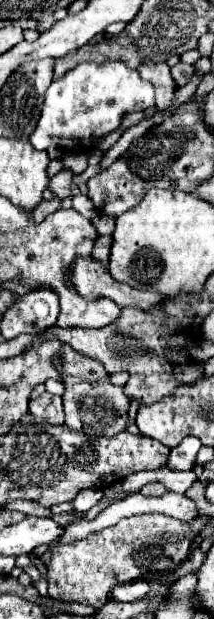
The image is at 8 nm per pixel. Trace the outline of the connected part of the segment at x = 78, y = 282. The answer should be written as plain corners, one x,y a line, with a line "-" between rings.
78,258
70,264
66,286
74,288
82,298
96,300
96,298
110,298
120,308
132,306
140,310
148,310
150,306
158,306
164,296
158,292
142,292
134,290
128,284
116,282
110,272
96,260
96,258

